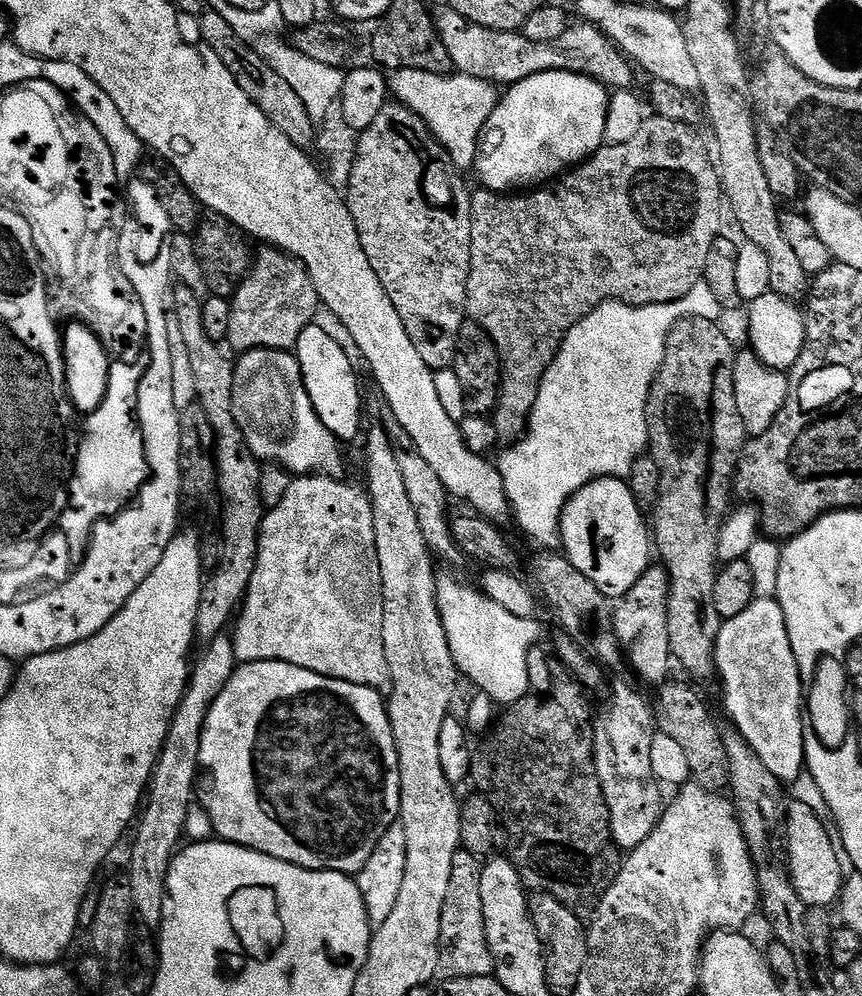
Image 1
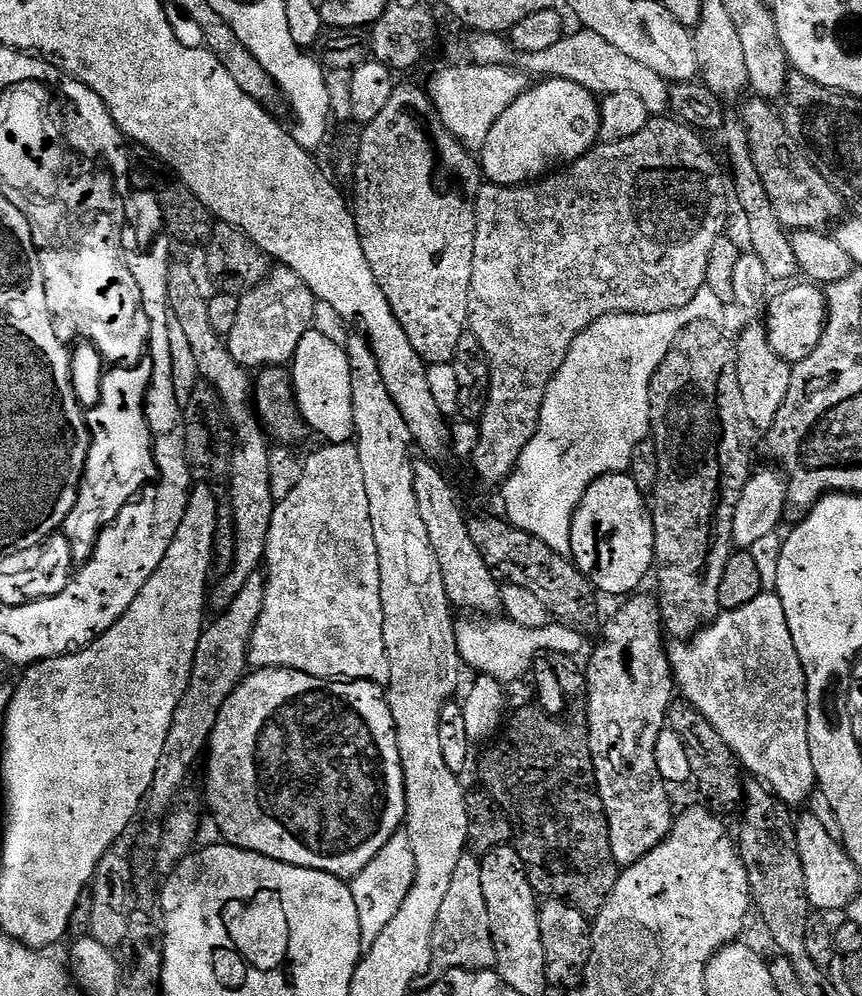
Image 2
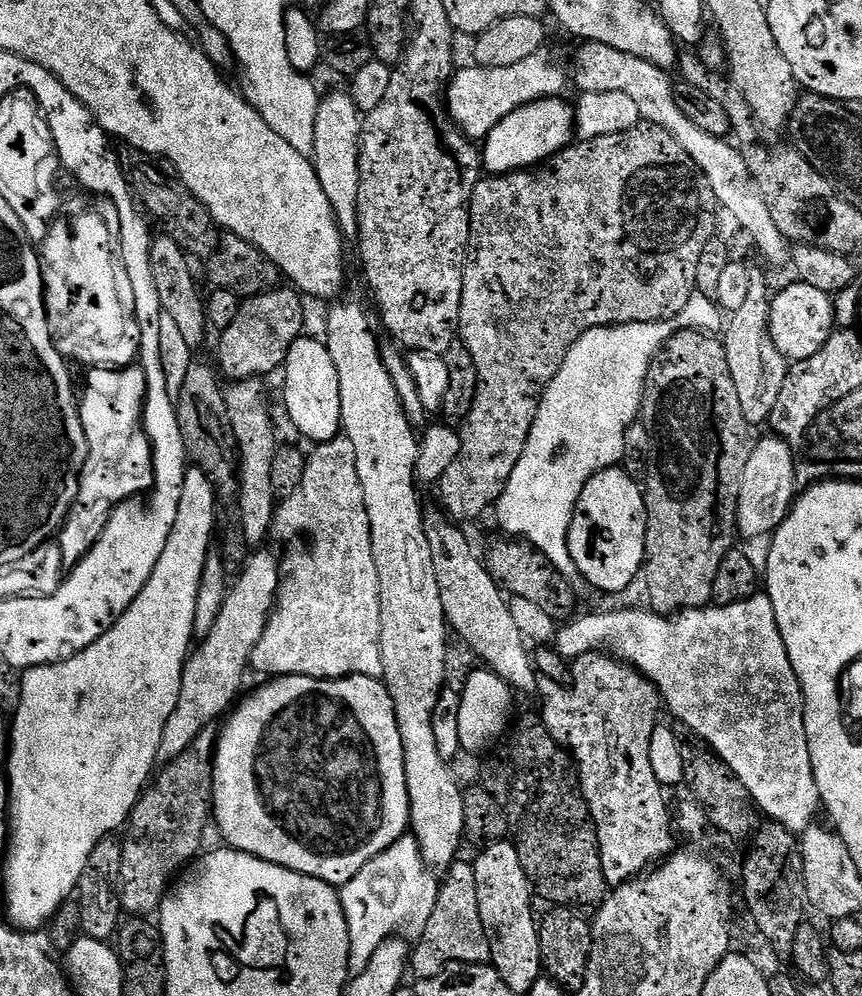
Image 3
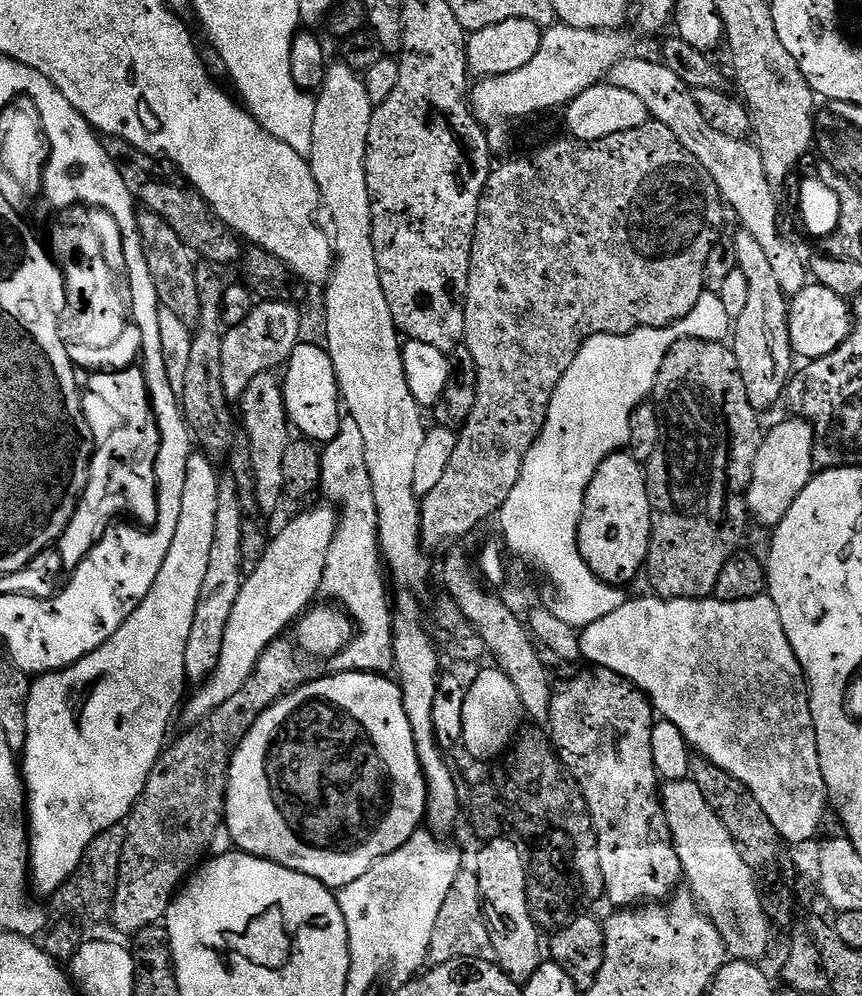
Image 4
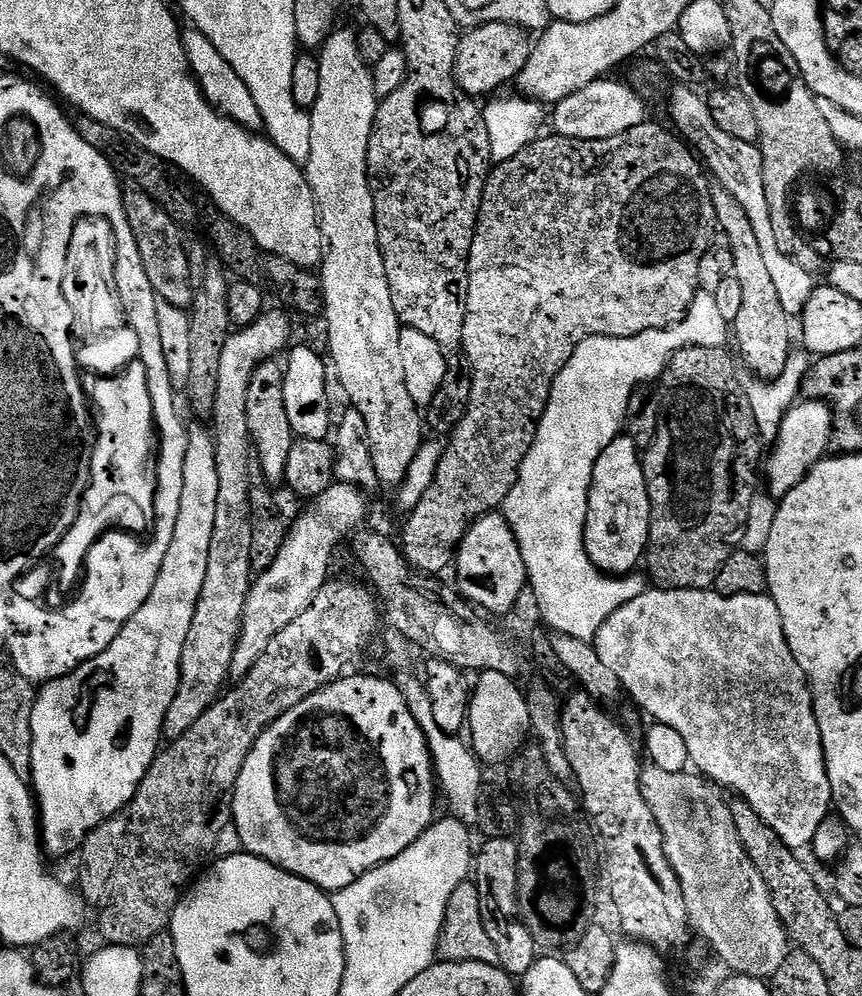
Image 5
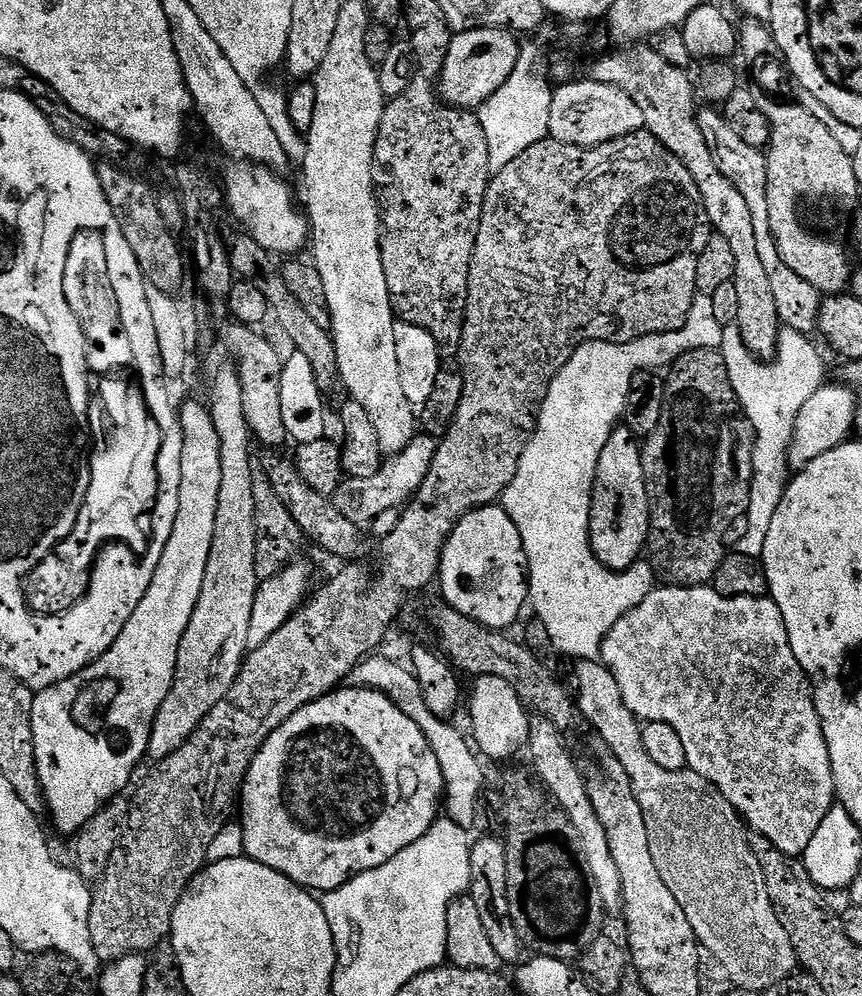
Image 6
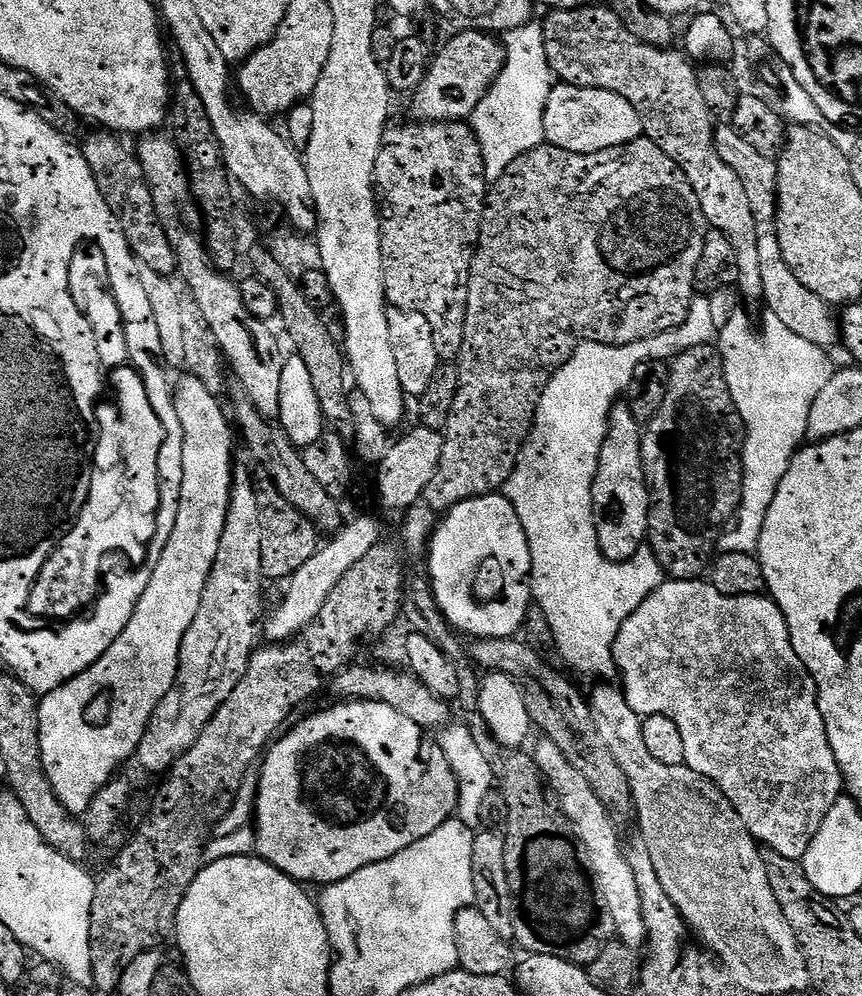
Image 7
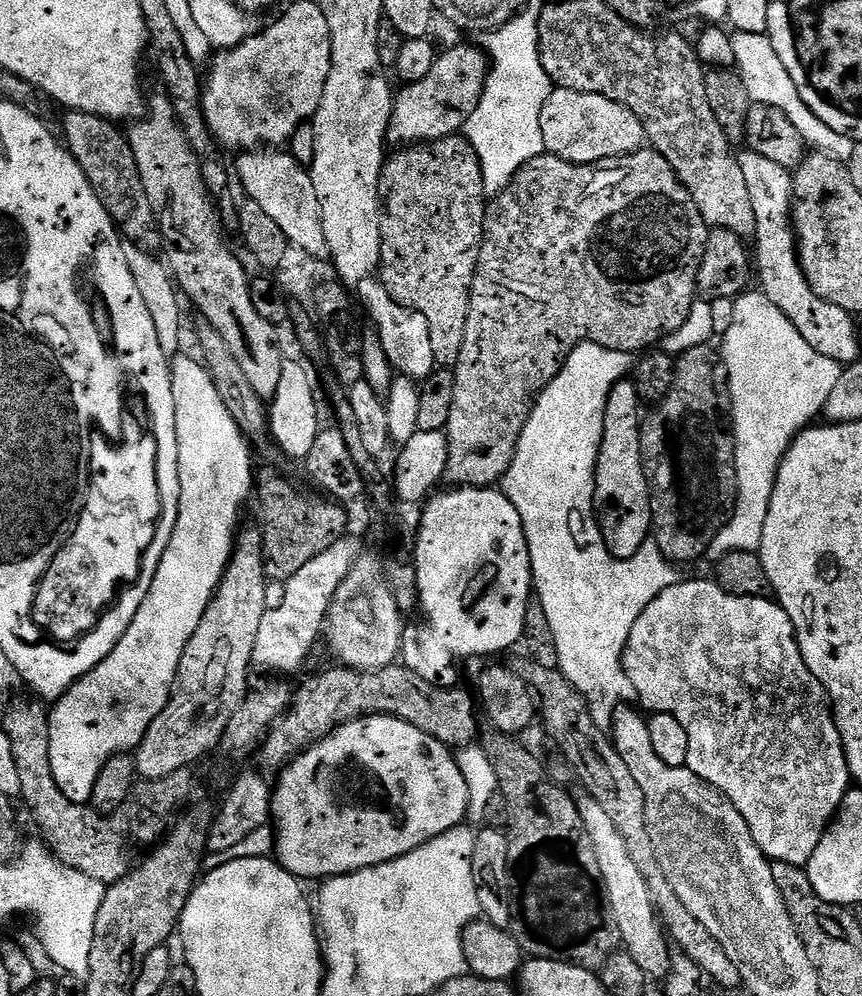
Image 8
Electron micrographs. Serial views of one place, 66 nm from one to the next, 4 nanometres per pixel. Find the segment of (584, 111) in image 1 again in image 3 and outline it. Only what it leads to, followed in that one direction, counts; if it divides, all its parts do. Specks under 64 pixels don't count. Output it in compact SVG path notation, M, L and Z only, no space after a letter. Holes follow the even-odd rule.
M564 98L535 100L502 118L502 122L498 122L498 126L494 126L483 141L483 167L492 174L511 174L543 165L551 156L563 152L573 143L578 132L573 105L568 105L566 101Z

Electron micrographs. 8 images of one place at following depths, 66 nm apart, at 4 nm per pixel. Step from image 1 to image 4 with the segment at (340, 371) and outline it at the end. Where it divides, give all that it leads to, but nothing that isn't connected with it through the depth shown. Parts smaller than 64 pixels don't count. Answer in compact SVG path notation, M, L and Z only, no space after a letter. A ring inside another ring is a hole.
M301 342L296 345L282 376L282 404L292 419L291 427L297 428L301 437L307 438L317 445L329 444L338 434L342 419L342 401L340 387L334 374L332 359L323 347Z

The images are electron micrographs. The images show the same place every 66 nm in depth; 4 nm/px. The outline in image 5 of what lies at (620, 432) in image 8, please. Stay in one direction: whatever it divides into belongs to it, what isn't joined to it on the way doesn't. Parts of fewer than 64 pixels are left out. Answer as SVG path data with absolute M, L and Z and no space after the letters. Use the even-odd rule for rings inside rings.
M618 435L594 462L584 523L584 549L590 562L610 576L635 573L636 563L645 559L648 550L651 513L641 449L628 435Z

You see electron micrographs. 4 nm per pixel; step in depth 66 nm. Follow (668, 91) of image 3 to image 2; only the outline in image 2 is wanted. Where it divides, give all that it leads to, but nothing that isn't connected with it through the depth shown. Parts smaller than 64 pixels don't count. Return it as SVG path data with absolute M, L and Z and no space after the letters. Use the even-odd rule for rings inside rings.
M576 30L576 33L565 34L550 50L519 53L519 67L532 78L551 78L574 82L597 97L603 98L610 94L634 94L642 101L642 106L653 117L660 118L669 111L668 89L669 81L663 80L654 70L642 66L642 62L634 62L634 58L622 54L606 42L606 38L598 38L598 34Z

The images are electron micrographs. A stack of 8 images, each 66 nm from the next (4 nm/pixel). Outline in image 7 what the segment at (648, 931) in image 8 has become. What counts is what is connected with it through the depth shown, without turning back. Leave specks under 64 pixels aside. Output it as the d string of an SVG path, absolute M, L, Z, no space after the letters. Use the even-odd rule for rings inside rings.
M540 738L534 751L534 759L538 770L544 775L544 781L556 796L563 812L571 819L579 840L586 846L587 857L590 858L592 874L595 878L597 893L602 899L603 907L614 920L617 939L624 945L641 949L647 943L645 916L642 914L641 894L627 853L622 850L615 819L610 810L598 798L586 777L570 764L558 746L547 738Z

